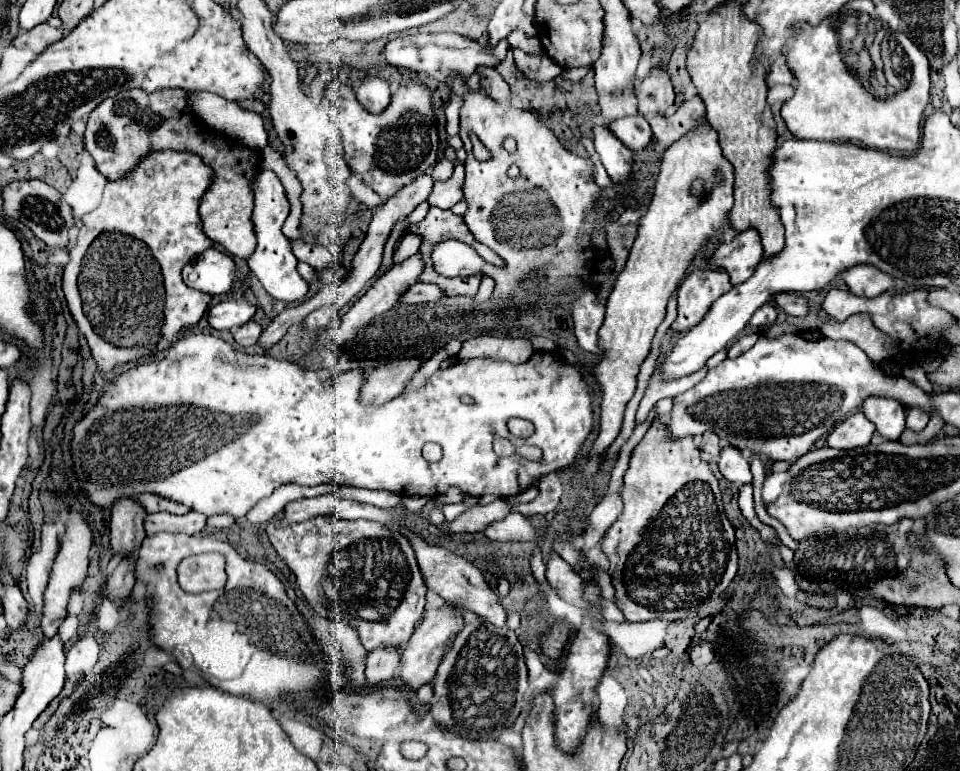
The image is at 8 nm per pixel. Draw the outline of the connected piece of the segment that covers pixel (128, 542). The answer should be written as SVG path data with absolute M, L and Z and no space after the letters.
M119 498L119 502L115 502L113 510L111 510L111 548L117 554L135 554L145 538L145 528L143 528L143 520L145 520L147 512L143 510L143 506L139 506L139 502L135 498Z

